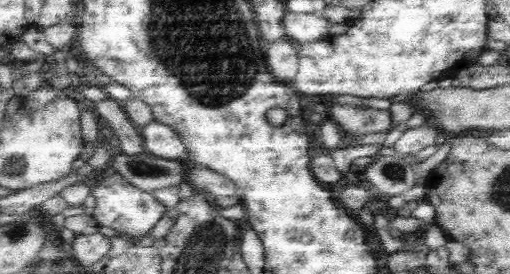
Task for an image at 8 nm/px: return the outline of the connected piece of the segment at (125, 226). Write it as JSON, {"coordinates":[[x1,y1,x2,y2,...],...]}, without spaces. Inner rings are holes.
{"coordinates":[[117,172,107,176,101,183,92,185,91,194,96,201,92,216,97,219,100,227,109,227,109,229,129,235,133,239,143,239,145,235,149,235,151,229,157,225,159,219,168,210,153,194,137,189]]}

